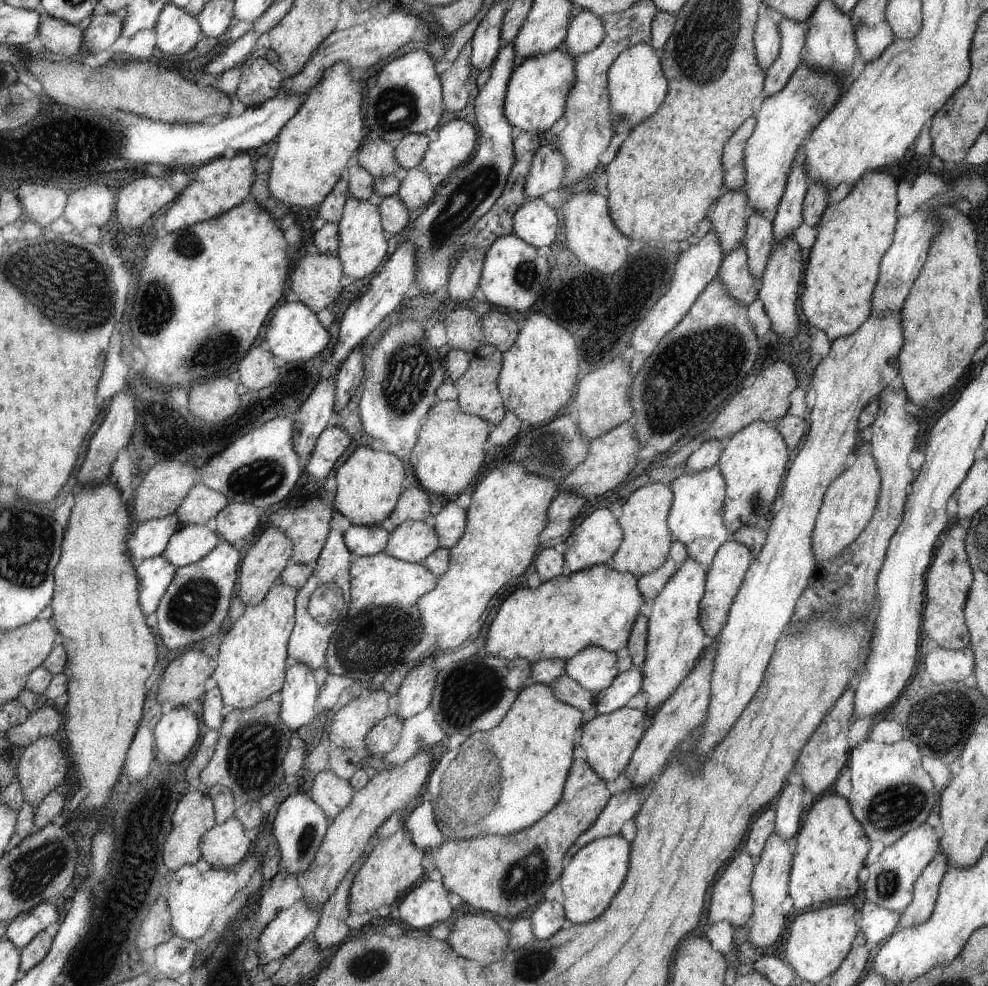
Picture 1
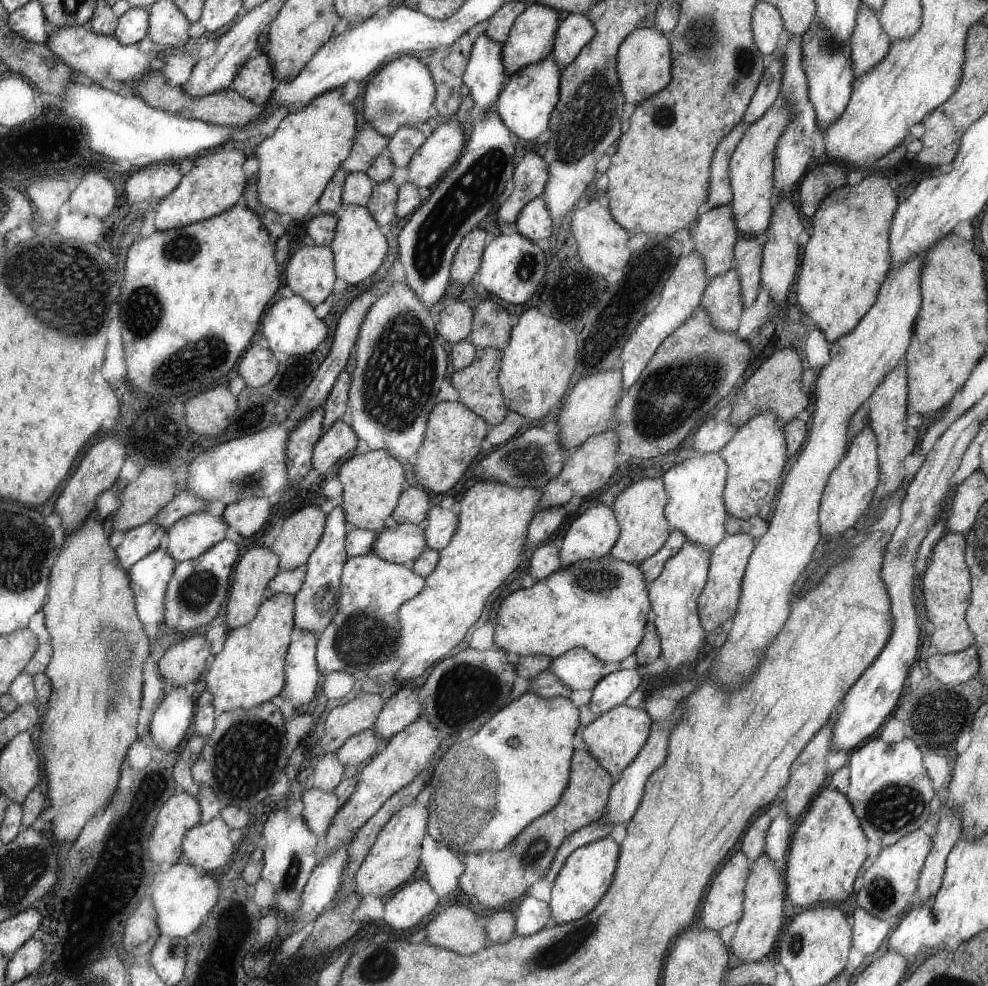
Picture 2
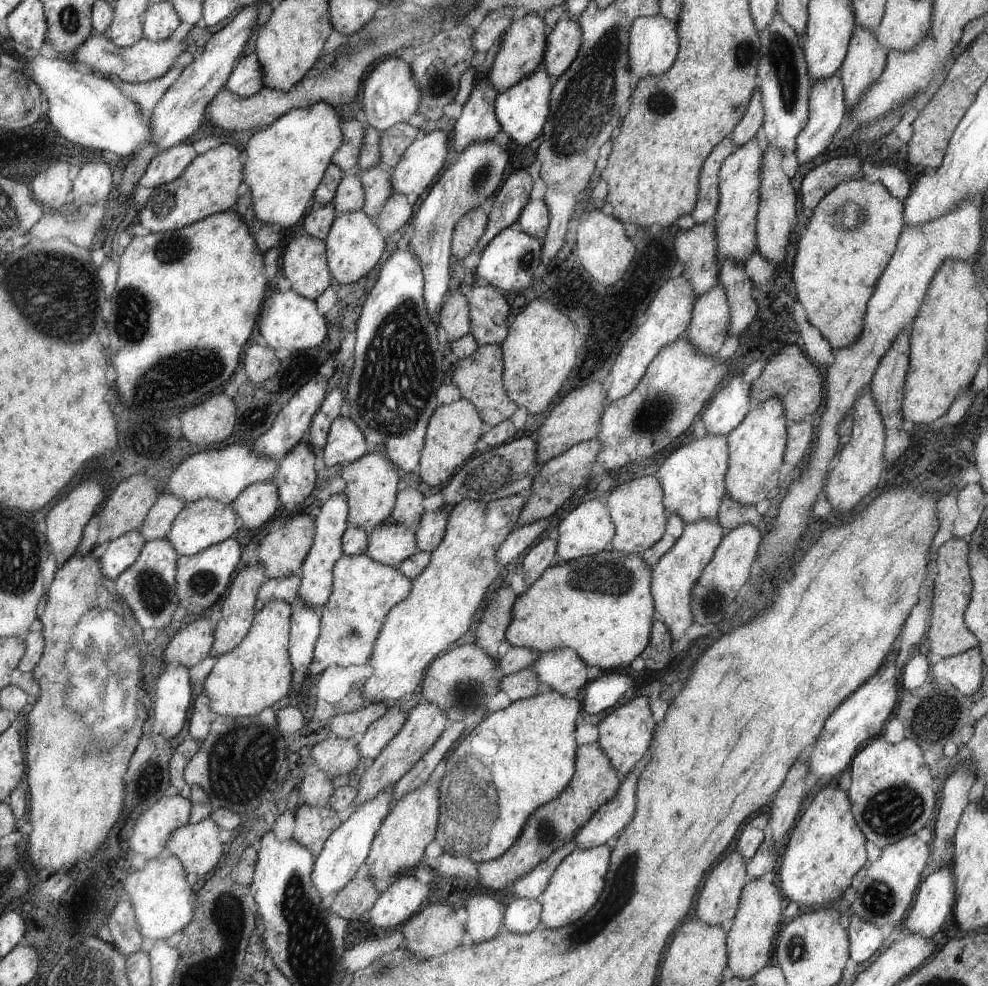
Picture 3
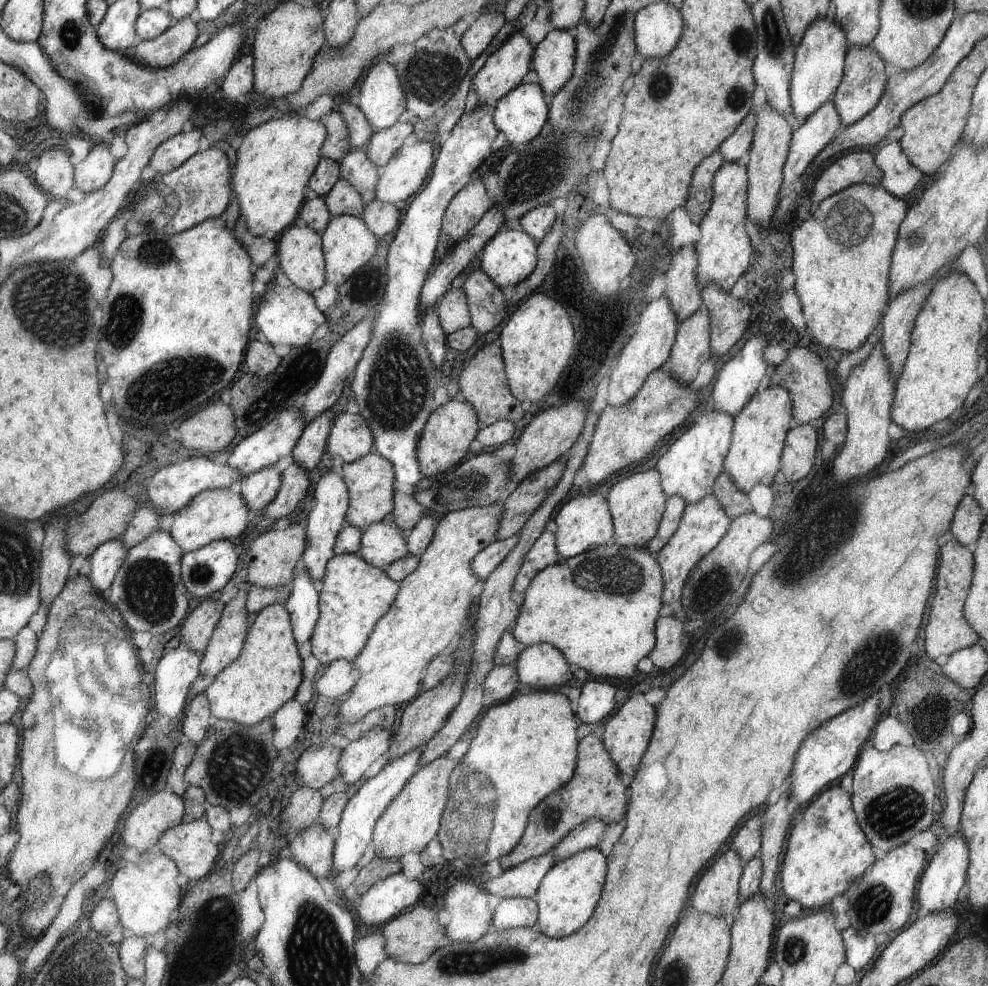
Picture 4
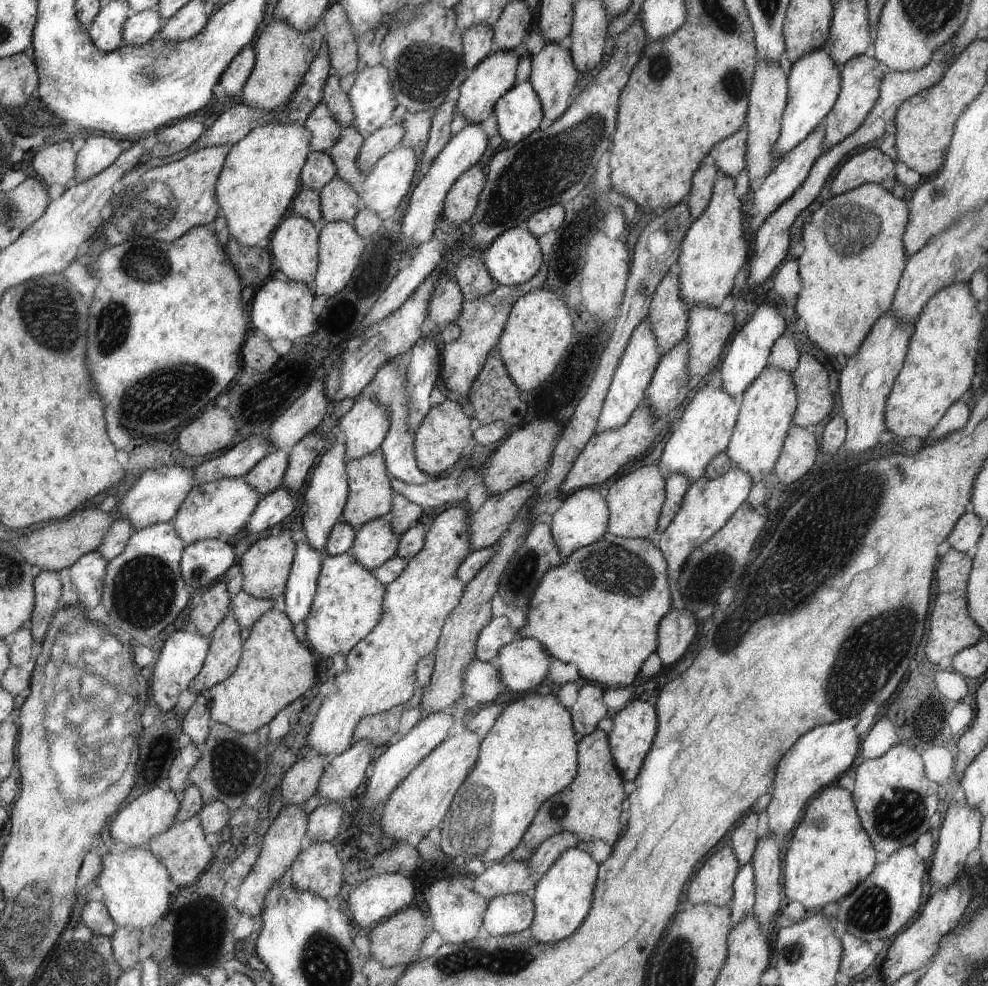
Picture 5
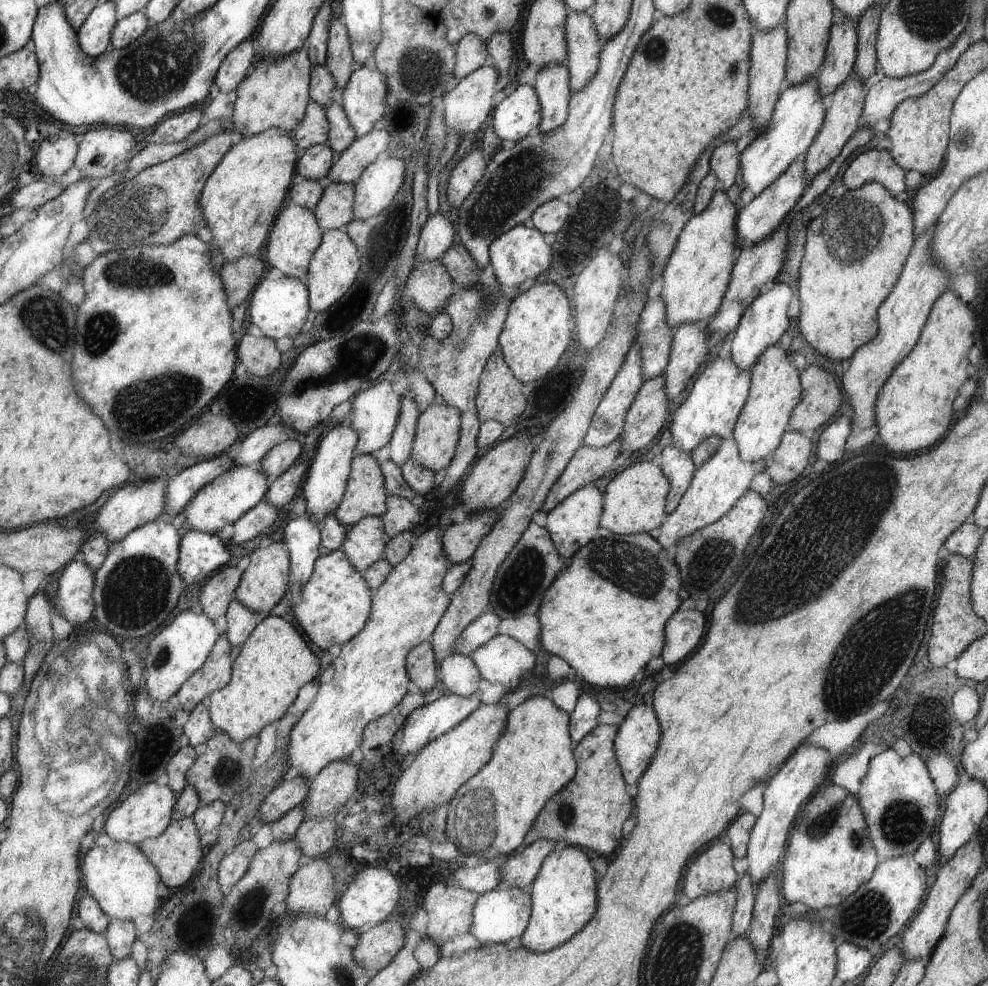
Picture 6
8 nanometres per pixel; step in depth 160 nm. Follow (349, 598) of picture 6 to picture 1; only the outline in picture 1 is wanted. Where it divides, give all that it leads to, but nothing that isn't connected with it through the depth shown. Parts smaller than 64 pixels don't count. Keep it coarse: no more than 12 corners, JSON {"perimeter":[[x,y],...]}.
{"perimeter":[[384,552],[354,557],[327,670],[402,670],[439,577]]}

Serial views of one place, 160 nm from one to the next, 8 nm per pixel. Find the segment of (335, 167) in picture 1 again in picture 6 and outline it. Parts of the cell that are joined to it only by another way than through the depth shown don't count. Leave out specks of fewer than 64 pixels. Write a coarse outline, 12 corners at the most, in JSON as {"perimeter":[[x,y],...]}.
{"perimeter":[[286,130],[237,138],[200,196],[225,262],[256,255],[296,165]]}

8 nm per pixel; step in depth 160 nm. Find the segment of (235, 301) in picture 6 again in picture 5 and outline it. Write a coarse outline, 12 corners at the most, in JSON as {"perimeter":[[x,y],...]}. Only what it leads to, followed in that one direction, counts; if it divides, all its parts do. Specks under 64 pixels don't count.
{"perimeter":[[230,238],[227,254],[245,286],[258,287],[272,272],[263,247]]}

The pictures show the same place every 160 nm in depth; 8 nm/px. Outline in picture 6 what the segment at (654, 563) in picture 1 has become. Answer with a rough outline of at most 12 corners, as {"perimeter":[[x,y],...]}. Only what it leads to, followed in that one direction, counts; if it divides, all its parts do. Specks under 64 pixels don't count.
{"perimeter":[[657,461],[632,464],[604,490],[601,525],[659,529],[670,484]]}

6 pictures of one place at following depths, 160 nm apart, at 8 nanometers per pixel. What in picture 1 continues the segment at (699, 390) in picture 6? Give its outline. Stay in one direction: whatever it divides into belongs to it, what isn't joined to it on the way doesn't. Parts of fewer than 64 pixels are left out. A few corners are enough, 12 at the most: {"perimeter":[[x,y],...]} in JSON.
{"perimeter":[[719,465],[686,470],[667,522],[708,570],[732,540]]}

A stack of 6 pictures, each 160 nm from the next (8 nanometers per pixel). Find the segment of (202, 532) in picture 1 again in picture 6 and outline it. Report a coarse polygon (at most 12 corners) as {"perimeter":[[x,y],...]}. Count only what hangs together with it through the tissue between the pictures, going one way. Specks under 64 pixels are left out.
{"perimeter":[[244,466],[199,490],[188,526],[218,534],[265,498],[271,479]]}

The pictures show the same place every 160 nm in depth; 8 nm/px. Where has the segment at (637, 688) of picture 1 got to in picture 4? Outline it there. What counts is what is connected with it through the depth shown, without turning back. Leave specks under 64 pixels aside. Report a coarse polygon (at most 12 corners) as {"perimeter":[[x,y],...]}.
{"perimeter":[[588,680],[576,707],[580,720],[602,724],[615,710],[618,687]]}

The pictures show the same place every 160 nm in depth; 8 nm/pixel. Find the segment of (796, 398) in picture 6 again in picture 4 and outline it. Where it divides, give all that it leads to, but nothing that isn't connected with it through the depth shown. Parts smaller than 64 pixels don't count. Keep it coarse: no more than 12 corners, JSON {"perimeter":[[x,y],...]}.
{"perimeter":[[758,390],[734,419],[723,472],[748,494],[782,469],[790,392]]}

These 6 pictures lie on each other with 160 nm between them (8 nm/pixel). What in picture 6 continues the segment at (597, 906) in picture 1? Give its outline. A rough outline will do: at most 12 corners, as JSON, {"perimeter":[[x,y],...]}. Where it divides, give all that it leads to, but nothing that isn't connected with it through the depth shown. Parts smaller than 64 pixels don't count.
{"perimeter":[[560,845],[532,884],[529,950],[568,942],[596,912],[584,850]]}

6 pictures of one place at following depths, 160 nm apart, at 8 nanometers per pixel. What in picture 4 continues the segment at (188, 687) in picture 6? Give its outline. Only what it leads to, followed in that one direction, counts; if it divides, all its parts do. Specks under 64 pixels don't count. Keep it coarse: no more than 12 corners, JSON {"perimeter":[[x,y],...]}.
{"perimeter":[[248,582],[224,606],[202,654],[202,675],[216,676],[243,652]]}

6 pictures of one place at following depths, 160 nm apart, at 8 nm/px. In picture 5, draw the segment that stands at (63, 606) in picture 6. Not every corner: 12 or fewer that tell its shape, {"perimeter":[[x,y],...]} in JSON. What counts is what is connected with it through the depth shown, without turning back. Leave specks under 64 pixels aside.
{"perimeter":[[92,551],[70,567],[78,604],[100,604],[109,562]]}

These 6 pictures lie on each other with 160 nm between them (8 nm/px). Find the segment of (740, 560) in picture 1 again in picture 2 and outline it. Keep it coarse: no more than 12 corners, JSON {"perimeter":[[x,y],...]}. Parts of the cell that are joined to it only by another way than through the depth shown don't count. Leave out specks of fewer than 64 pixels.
{"perimeter":[[728,534],[711,550],[699,598],[706,632],[734,616],[756,540]]}

